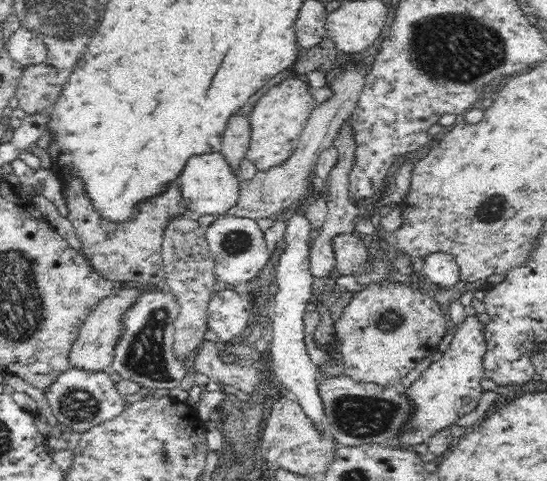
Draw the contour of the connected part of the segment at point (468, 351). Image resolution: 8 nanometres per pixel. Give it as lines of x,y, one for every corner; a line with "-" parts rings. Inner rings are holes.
469,310
467,317
457,324
453,339
442,359
433,362
408,389
417,404
417,413
411,426
400,436
403,447
427,442
435,430
451,425
453,421
475,409
483,393
481,379
486,377
483,367
487,351
486,328
487,325
477,317
474,310

